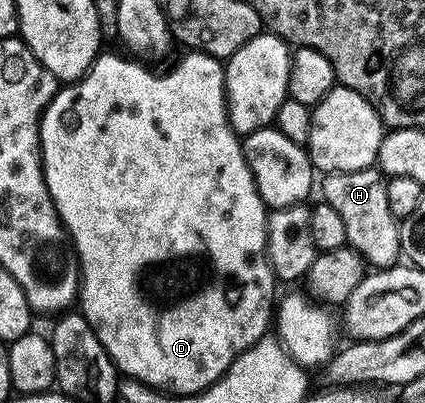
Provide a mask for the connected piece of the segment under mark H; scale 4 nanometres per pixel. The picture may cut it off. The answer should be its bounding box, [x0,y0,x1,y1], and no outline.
[319,169,402,267]

